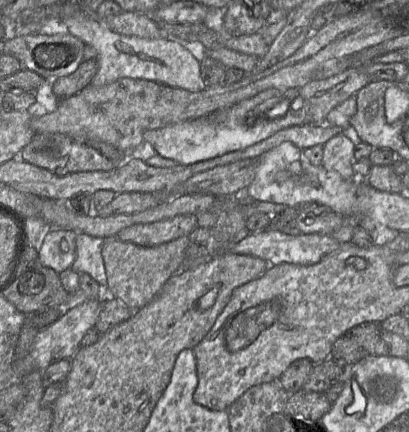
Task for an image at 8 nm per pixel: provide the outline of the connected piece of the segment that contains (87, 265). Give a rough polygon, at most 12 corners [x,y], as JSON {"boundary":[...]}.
{"boundary":[[78,233],[71,267],[102,287],[107,276],[102,257],[105,238]]}

